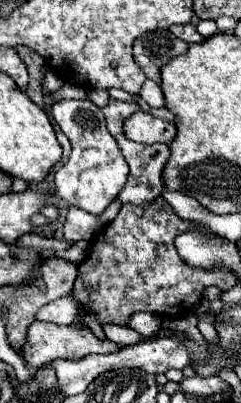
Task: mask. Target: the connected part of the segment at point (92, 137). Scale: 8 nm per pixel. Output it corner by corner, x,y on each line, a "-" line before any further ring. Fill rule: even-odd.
69,99
69,101
53,103
51,113
59,129
67,135
71,143
69,161
55,173
57,195
65,199
71,207
79,207
91,215
101,215
109,207
109,203
119,195
119,191
125,187
129,175
129,167
121,151
105,127
103,113
89,99
81,99
81,101

